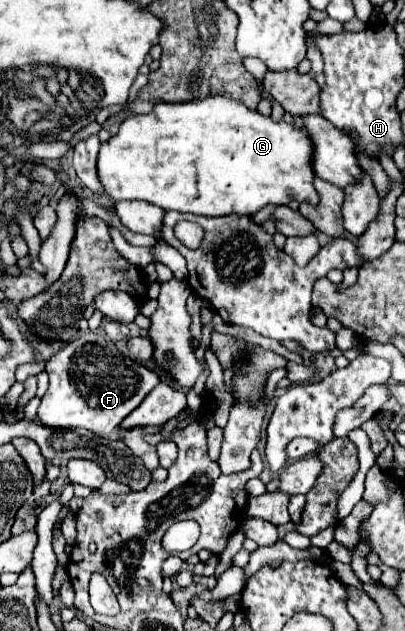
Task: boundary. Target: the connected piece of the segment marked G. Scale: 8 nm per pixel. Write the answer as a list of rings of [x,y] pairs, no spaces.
[[[215,95],[215,97],[207,97],[207,99],[197,99],[197,101],[191,101],[191,103],[157,103],[153,107],[153,111],[147,113],[147,115],[127,117],[121,123],[117,135],[113,135],[107,143],[101,145],[101,151],[99,151],[99,157],[97,157],[97,175],[99,175],[99,181],[105,187],[107,195],[113,201],[123,201],[123,199],[127,199],[127,201],[149,201],[151,205],[157,205],[165,211],[175,209],[175,211],[181,211],[181,213],[195,213],[195,215],[207,215],[207,217],[219,217],[219,215],[231,215],[231,213],[253,215],[267,203],[287,205],[289,199],[295,199],[299,203],[309,201],[309,203],[315,205],[319,201],[319,195],[313,187],[315,173],[313,173],[313,167],[311,167],[311,155],[313,155],[311,141],[301,129],[297,129],[297,127],[293,127],[285,121],[275,123],[271,117],[265,117],[259,111],[253,111],[253,109],[245,107],[235,99]]]

